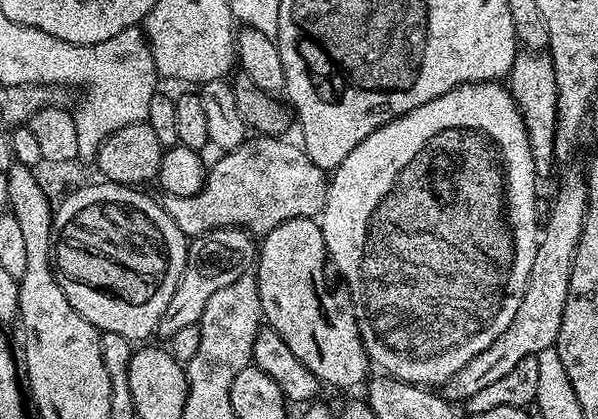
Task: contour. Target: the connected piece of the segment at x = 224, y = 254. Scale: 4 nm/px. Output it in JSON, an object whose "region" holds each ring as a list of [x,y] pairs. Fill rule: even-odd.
{"region":[[[223,227],[195,236],[188,244],[184,272],[174,289],[174,297],[170,297],[170,305],[166,305],[166,313],[162,313],[162,321],[156,326],[156,335],[167,341],[185,325],[199,323],[210,296],[218,293],[222,285],[230,285],[249,274],[257,255],[257,240],[242,227]]]}

